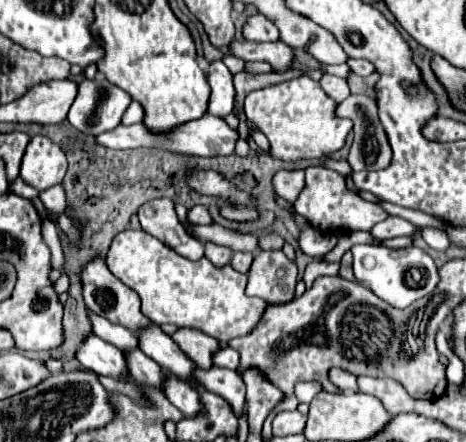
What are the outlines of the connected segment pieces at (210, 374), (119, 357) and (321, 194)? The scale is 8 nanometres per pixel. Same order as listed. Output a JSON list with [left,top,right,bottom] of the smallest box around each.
[[192,365,244,417],[76,333,128,379],[296,167,388,231]]

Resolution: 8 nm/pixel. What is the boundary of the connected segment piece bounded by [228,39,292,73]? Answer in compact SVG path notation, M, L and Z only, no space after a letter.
M232 41L230 55L240 57L242 61L268 61L278 73L288 71L292 65L292 49L282 43L248 43L248 41Z

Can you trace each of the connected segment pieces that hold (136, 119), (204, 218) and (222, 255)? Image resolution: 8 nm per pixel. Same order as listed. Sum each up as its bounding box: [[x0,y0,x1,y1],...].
[[122,101,144,125],[188,205,212,223],[206,243,232,267]]

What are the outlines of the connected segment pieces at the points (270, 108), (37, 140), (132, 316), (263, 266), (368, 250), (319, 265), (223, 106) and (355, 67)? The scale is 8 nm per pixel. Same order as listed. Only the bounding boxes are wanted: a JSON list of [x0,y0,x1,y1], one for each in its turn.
[[244,76,348,161],[20,135,66,193],[80,255,150,331],[248,251,296,305],[354,245,438,309],[304,261,340,287],[206,61,234,117],[348,59,376,77]]

